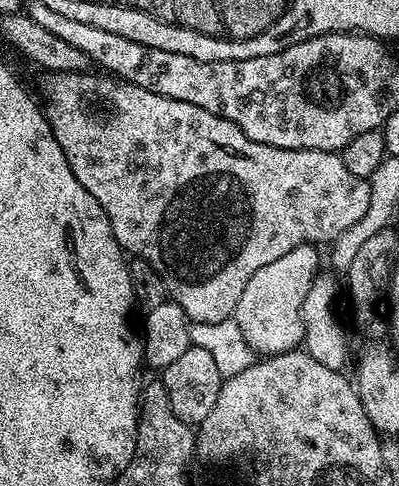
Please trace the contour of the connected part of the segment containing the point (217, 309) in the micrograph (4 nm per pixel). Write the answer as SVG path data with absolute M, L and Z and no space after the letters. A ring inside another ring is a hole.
M94 71L84 73L46 73L42 81L42 97L44 112L52 127L52 135L56 143L60 143L60 151L68 159L68 167L72 167L72 175L80 179L80 187L100 203L104 215L108 215L108 223L112 227L112 235L118 240L118 245L127 254L135 258L149 261L157 273L166 281L166 292L169 300L174 301L186 312L193 323L220 323L233 318L234 309L240 303L240 295L244 295L244 287L248 287L248 279L265 267L280 259L280 255L288 255L292 247L301 245L317 246L318 241L333 243L337 237L352 223L364 215L368 209L370 198L370 182L367 178L352 175L348 167L344 167L341 156L337 152L316 151L315 149L281 149L268 143L256 143L256 139L248 139L236 123L216 115L212 111L204 111L204 107L196 107L196 103L184 103L176 99L168 99L164 95L156 95L152 91L144 91L144 87L136 87L127 81L117 80L109 75L98 78ZM82 97L90 103L110 105L110 115L102 118L90 118L89 113L82 109Z

